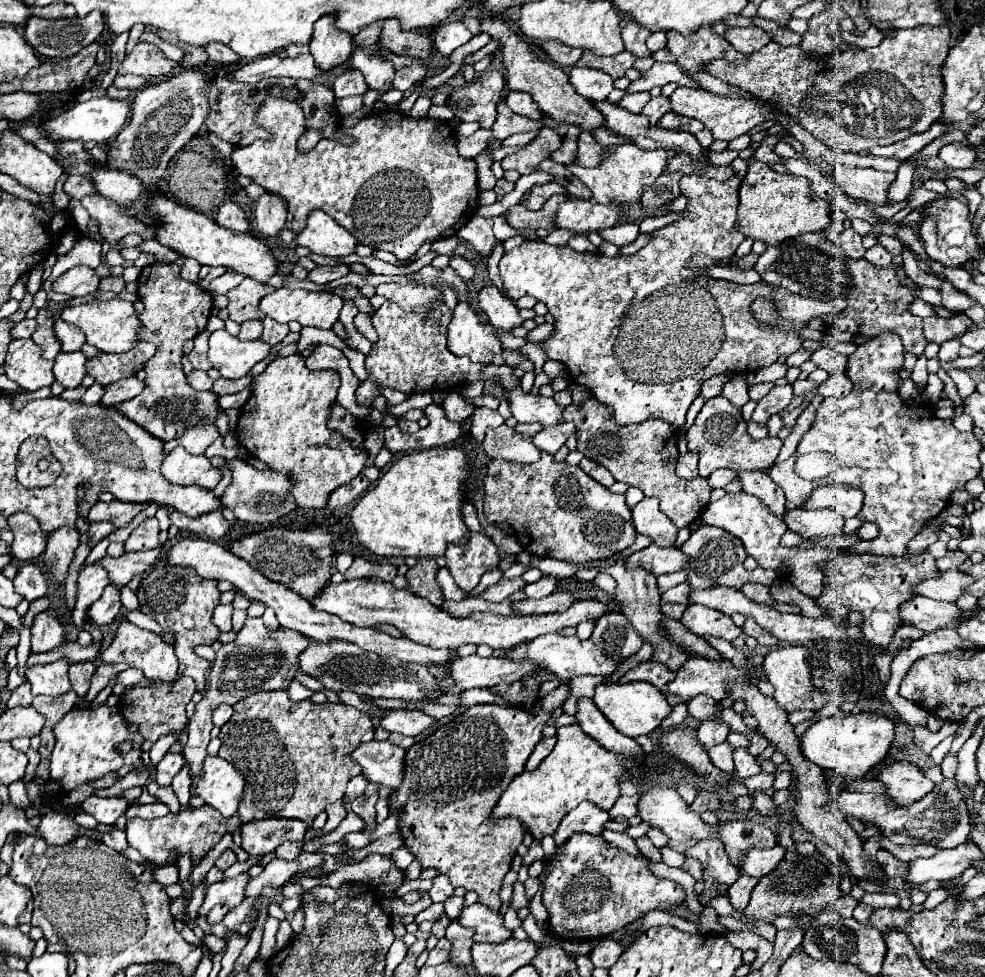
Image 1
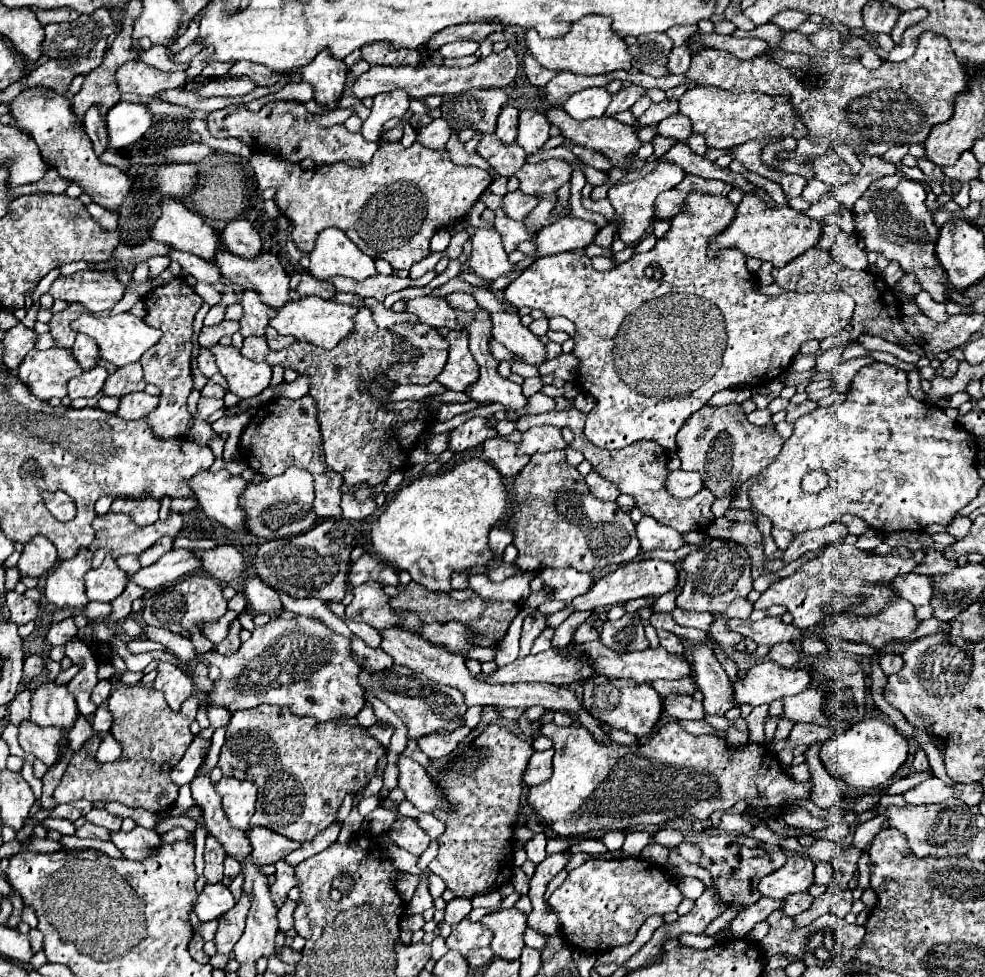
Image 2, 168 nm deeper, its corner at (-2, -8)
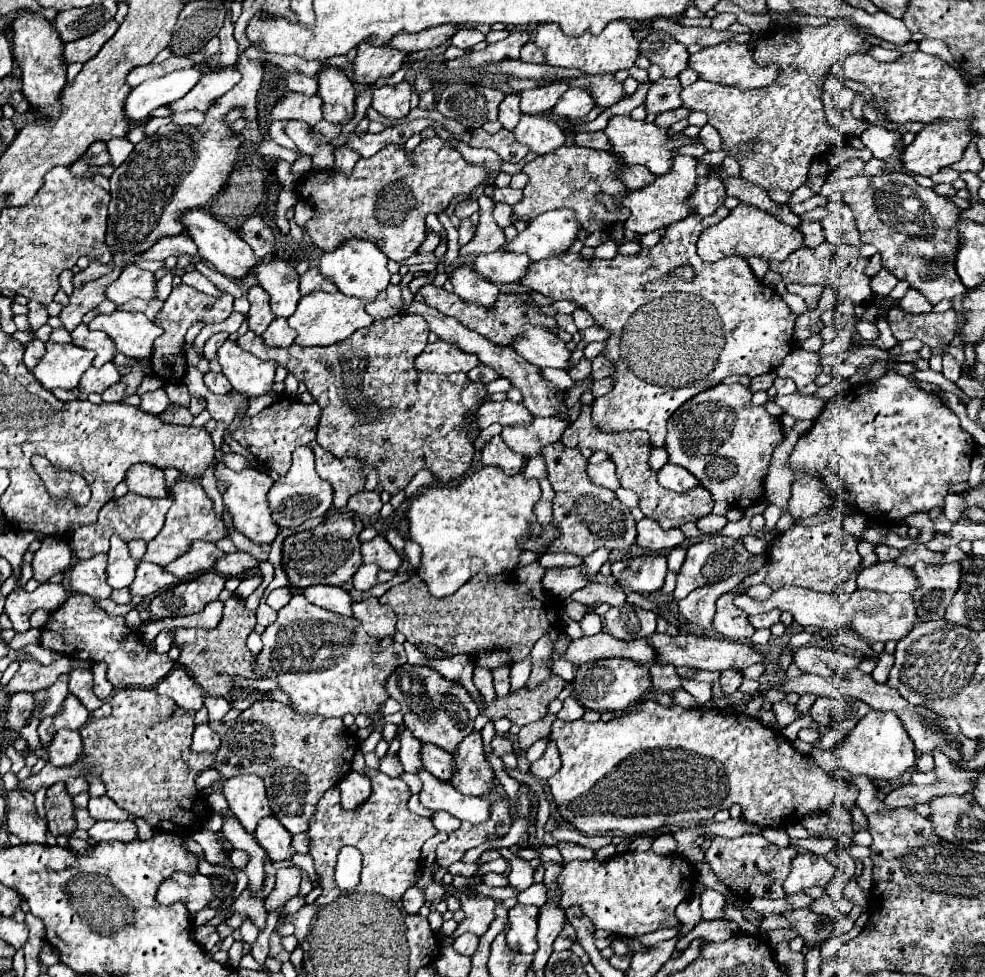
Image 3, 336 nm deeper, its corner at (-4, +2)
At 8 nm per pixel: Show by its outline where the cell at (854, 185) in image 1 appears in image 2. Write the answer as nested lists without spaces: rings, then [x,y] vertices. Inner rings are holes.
[[[903,172],[875,180],[869,190],[857,200],[857,232],[865,240],[867,252],[879,252],[889,262],[897,262],[905,274],[917,276],[917,282],[935,302],[949,300],[947,272],[935,256],[935,244],[939,228],[933,222],[933,212],[925,206],[925,188],[919,182],[909,180]],[[861,214],[861,216],[859,216]]]

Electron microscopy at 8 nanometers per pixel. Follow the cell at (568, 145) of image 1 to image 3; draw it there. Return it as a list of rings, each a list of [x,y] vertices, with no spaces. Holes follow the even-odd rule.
[[[621,166],[617,170],[617,178],[621,182],[625,182],[625,186],[629,190],[637,190],[637,188],[643,188],[647,184],[651,184],[655,180],[655,176],[643,168],[643,166]]]

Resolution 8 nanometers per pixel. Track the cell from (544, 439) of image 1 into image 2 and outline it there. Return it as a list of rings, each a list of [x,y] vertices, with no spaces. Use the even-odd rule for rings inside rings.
[[[533,426],[527,432],[523,432],[523,438],[517,446],[519,456],[533,456],[537,452],[549,452],[549,450],[561,450],[565,448],[565,440],[561,436],[561,430],[555,426]]]

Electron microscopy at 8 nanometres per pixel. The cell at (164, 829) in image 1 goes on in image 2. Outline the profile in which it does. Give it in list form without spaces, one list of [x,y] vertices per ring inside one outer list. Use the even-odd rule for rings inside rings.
[[[137,826],[131,832],[111,832],[111,842],[123,852],[127,860],[143,860],[161,844],[161,838],[155,830]]]

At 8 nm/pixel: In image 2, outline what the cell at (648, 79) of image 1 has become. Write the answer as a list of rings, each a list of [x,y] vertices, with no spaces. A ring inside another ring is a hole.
[[[629,86],[629,88],[621,88],[617,94],[611,96],[611,104],[607,106],[607,112],[605,116],[615,116],[619,112],[625,112],[629,110],[647,90],[639,88],[639,86]]]

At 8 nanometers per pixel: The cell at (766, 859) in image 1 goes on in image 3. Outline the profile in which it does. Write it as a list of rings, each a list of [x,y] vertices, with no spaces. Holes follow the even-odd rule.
[[[799,852],[795,856],[795,862],[791,862],[789,876],[783,882],[783,890],[787,894],[797,894],[811,886],[827,886],[835,872],[837,868],[823,856],[813,852]]]

